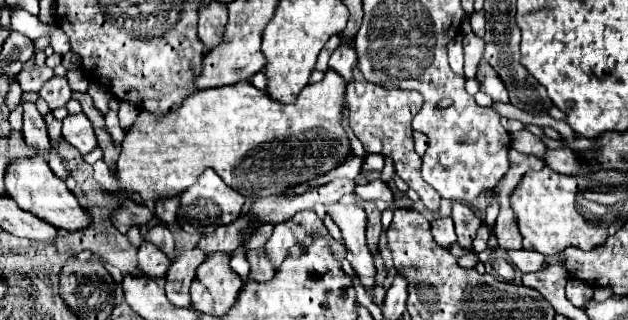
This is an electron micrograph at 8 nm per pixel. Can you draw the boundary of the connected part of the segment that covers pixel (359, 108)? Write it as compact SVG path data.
M353 67L353 81L347 85L345 99L349 103L349 113L351 113L351 129L355 131L357 139L363 143L367 153L379 153L383 157L391 157L395 161L397 175L419 193L423 205L431 211L439 207L439 193L431 189L421 179L421 157L413 149L413 129L411 121L423 107L423 97L417 91L403 91L403 89L389 89L383 85L373 85L369 83L359 67Z

